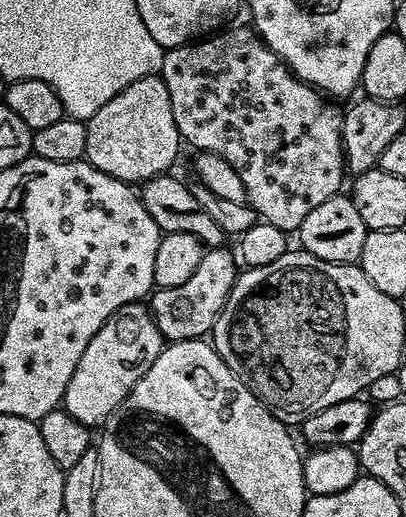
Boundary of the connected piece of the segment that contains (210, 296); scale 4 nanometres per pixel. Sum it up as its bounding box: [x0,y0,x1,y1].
[150,246,238,343]

